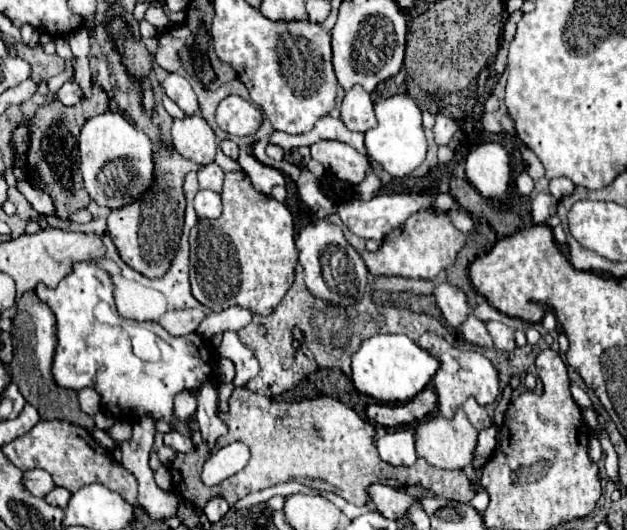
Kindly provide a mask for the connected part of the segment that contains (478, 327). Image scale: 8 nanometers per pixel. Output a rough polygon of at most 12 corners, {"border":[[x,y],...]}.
{"border":[[473,314],[459,326],[471,344],[493,348],[485,324]]}

